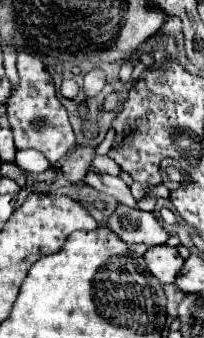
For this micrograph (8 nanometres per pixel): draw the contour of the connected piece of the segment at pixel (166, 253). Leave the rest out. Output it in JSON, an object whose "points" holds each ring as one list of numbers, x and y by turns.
{"points":[[160,244,160,246,150,246,144,254,144,262,148,266,148,270,164,284,174,284,176,274,180,272,184,258,178,254,176,248,168,246,168,244]]}

